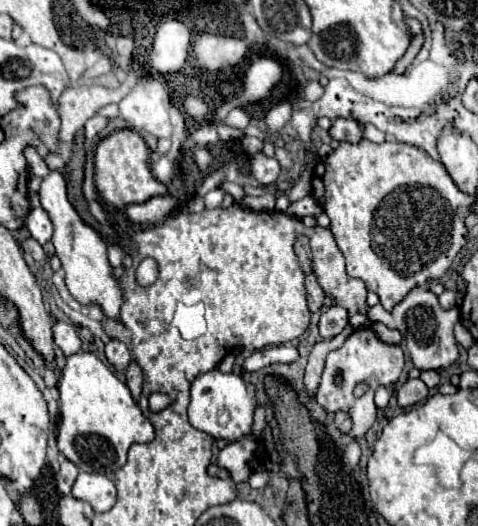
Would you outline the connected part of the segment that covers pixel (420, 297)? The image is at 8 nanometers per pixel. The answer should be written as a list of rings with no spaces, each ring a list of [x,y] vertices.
[[[414,286],[390,312],[382,308],[382,304],[376,304],[370,308],[370,320],[372,322],[382,322],[392,330],[398,330],[404,340],[408,342],[408,352],[416,368],[420,370],[438,370],[438,368],[448,368],[452,362],[458,358],[458,346],[454,340],[454,324],[460,320],[458,310],[444,310],[438,304],[438,296],[430,292],[428,288]]]

